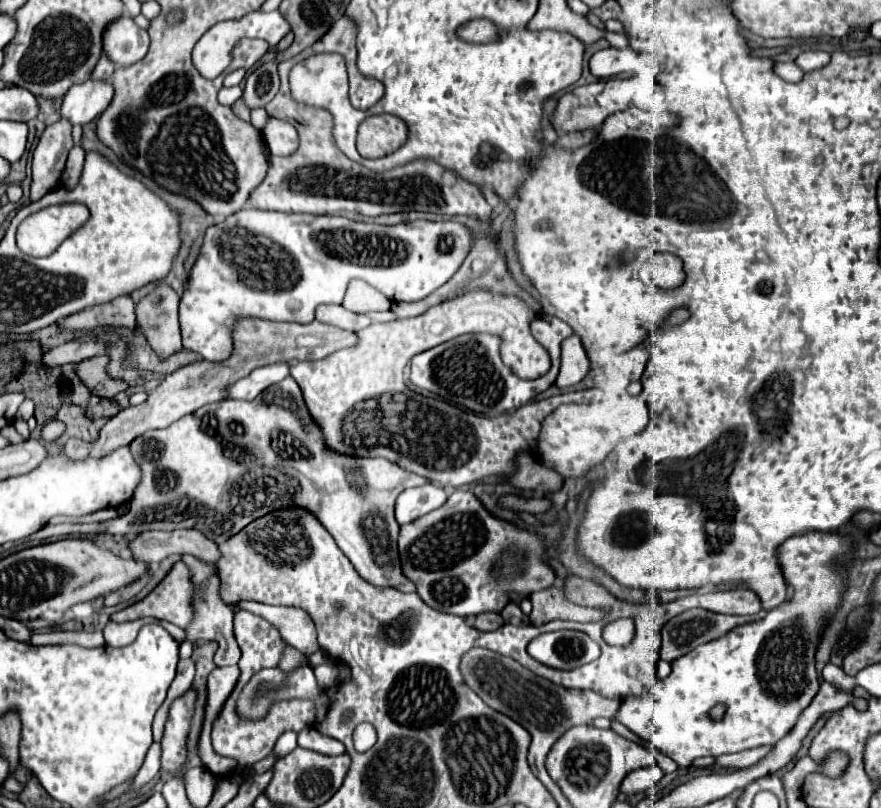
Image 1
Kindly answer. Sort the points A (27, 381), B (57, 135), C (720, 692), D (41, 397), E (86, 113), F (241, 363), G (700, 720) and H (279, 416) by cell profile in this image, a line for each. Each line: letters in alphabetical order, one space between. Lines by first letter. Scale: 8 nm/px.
A D
B
C G
E
F
H

